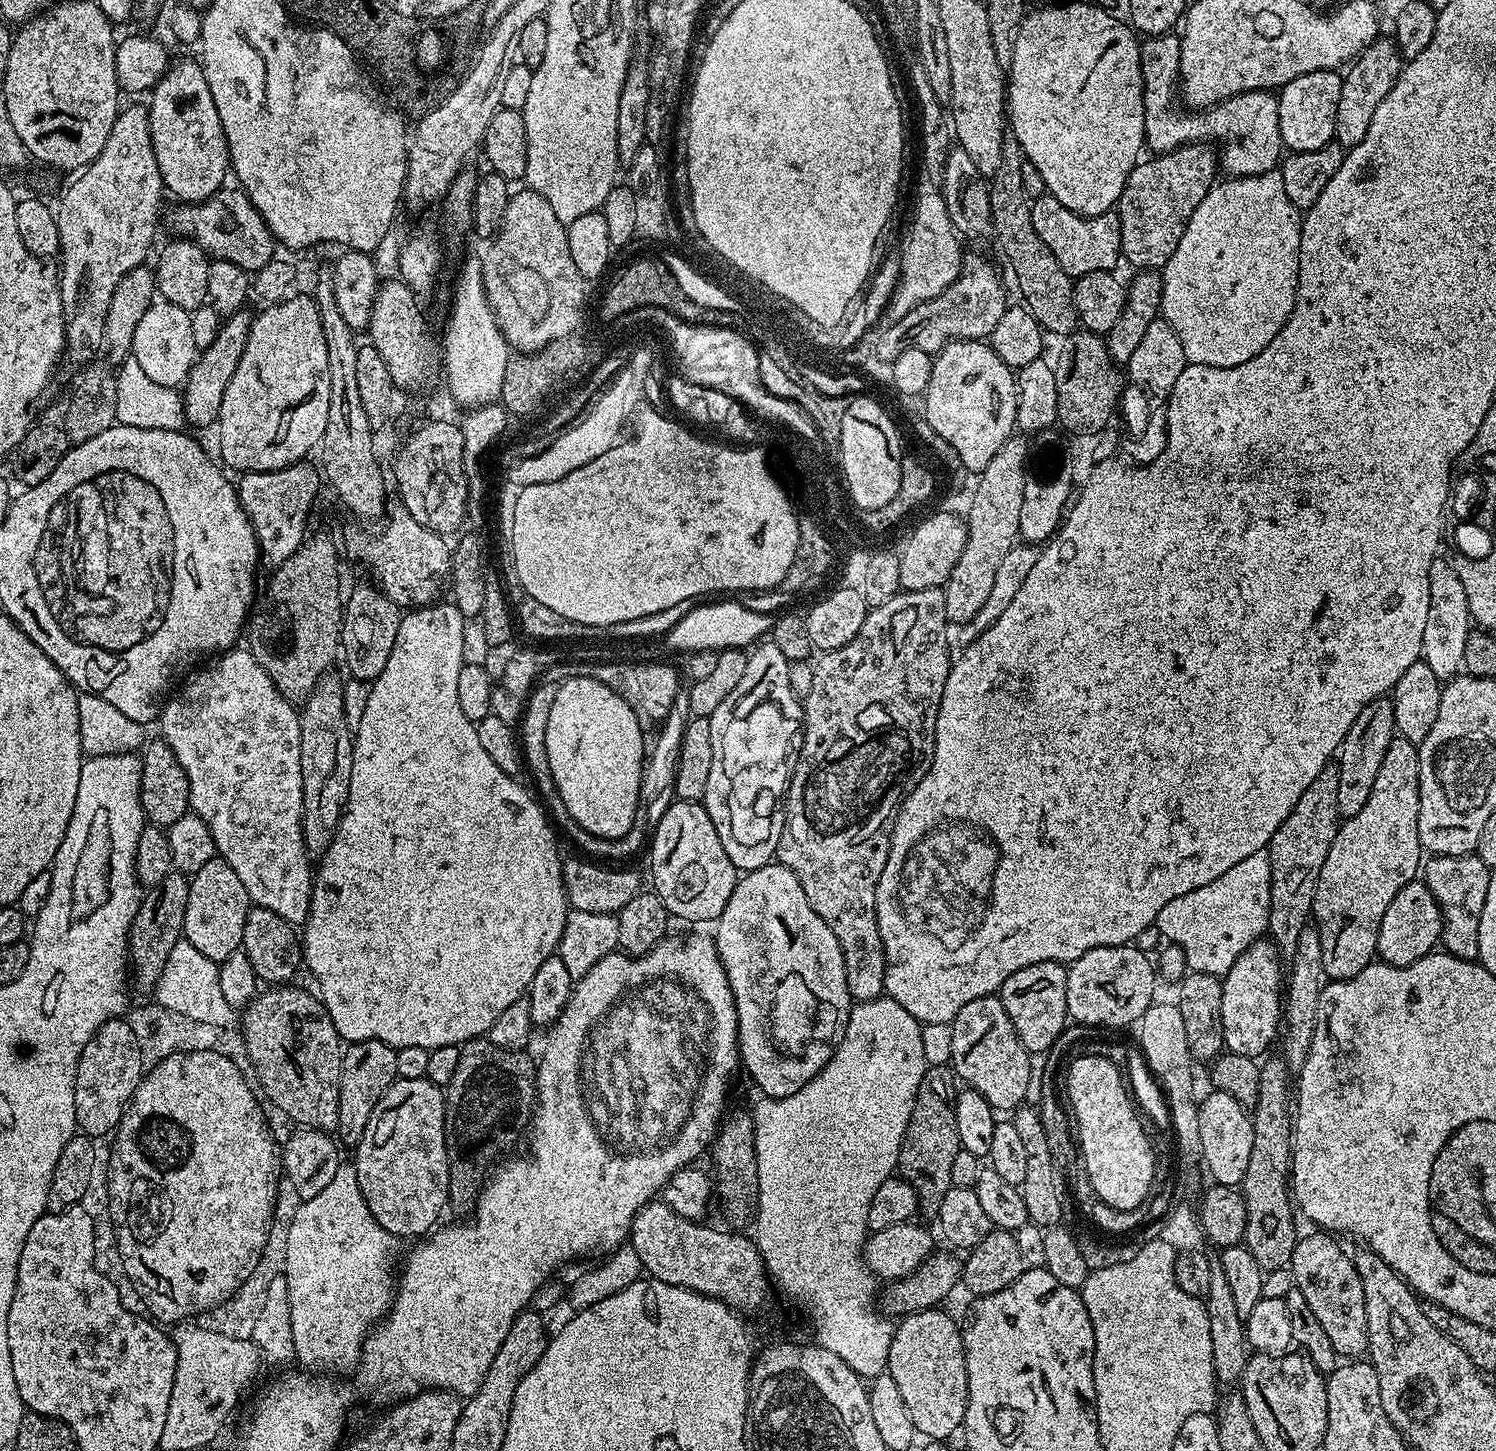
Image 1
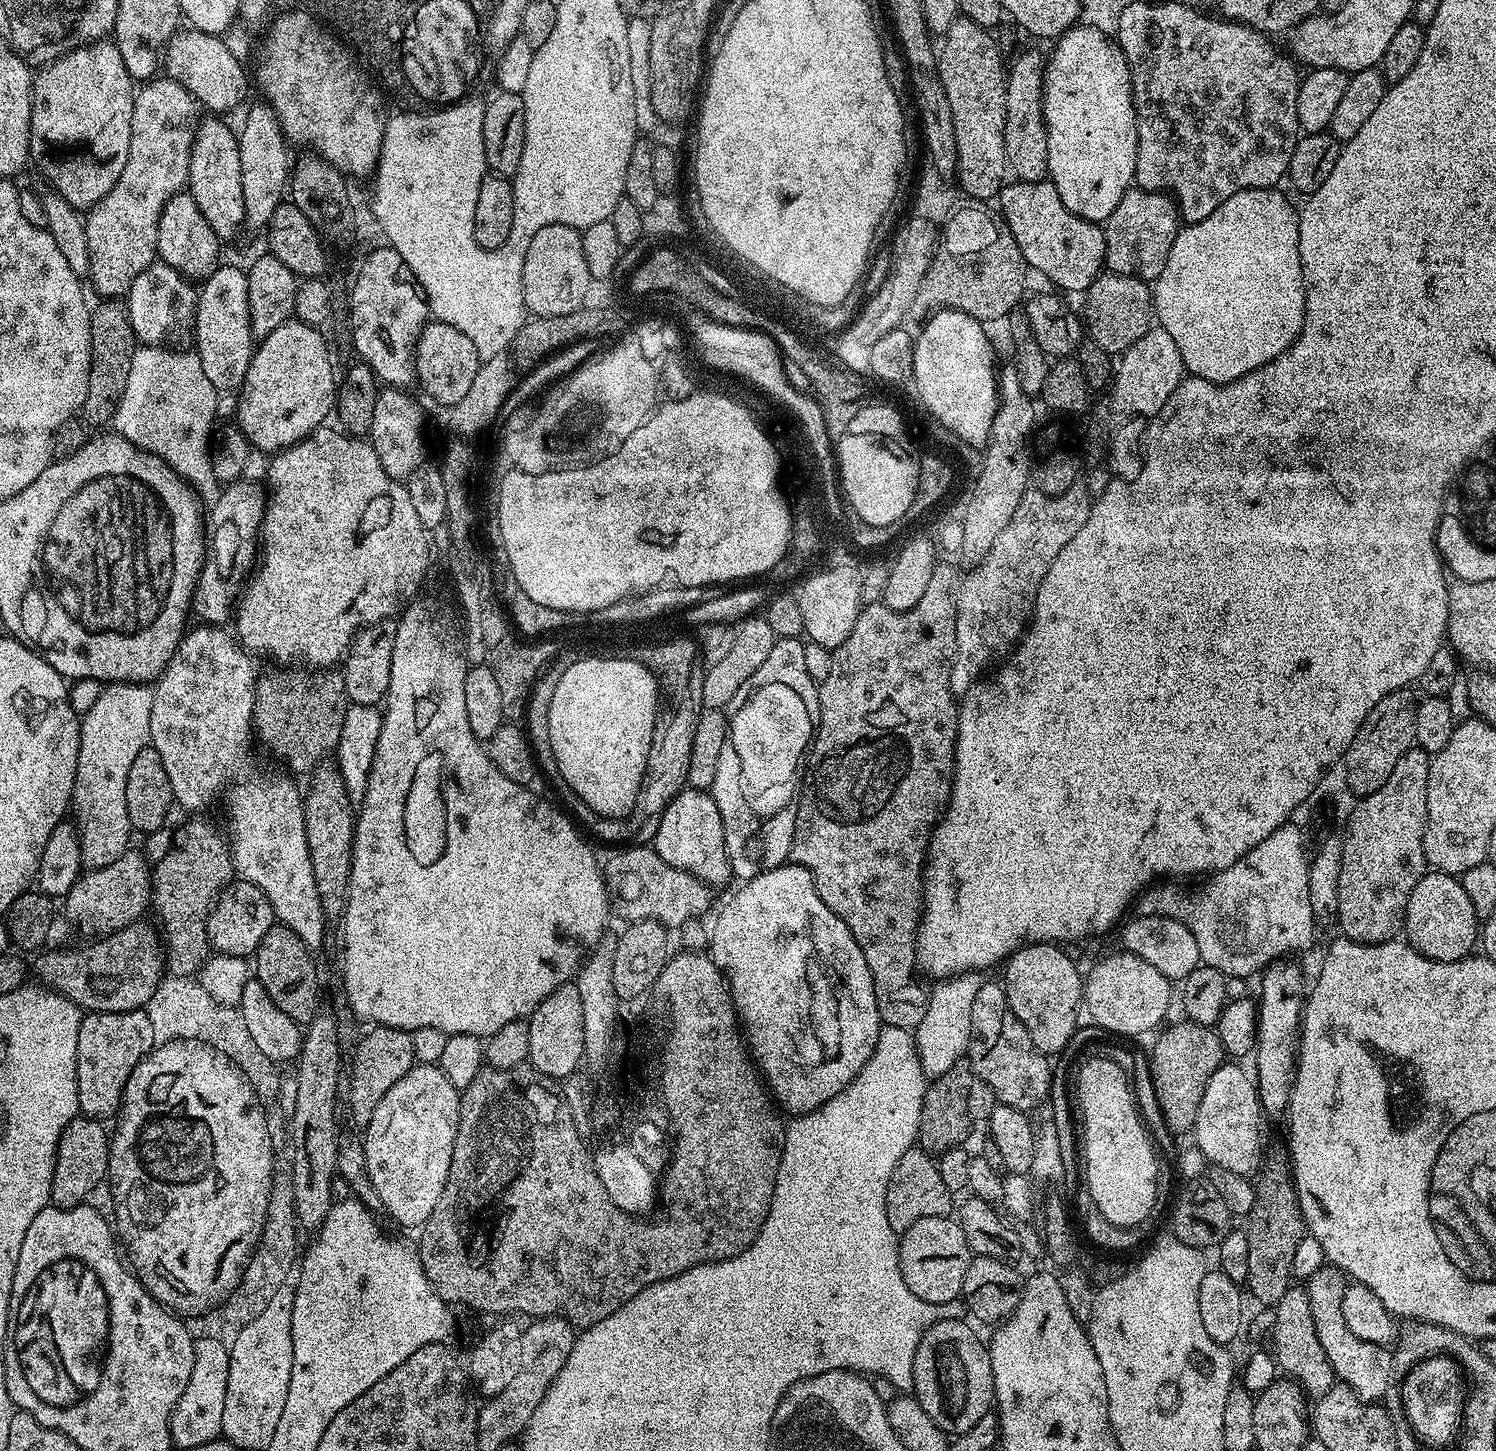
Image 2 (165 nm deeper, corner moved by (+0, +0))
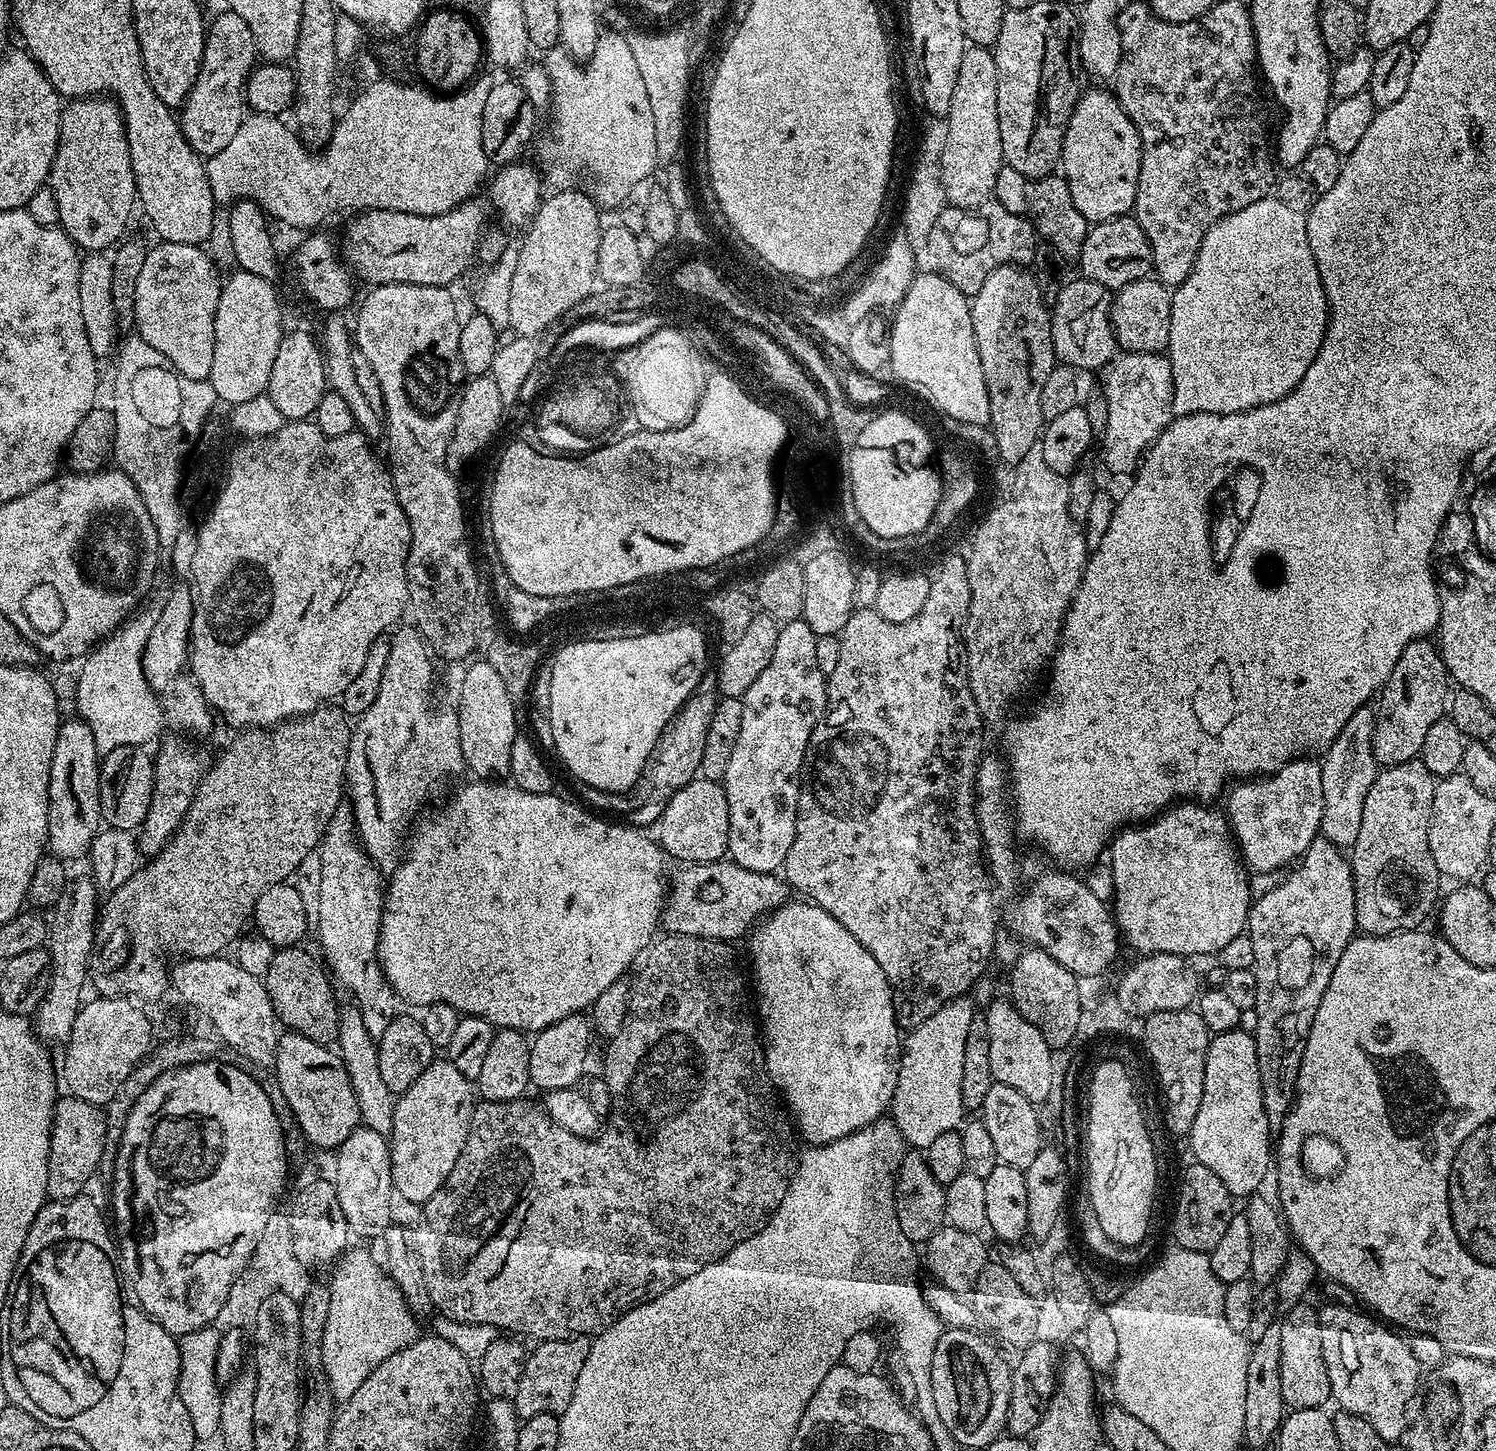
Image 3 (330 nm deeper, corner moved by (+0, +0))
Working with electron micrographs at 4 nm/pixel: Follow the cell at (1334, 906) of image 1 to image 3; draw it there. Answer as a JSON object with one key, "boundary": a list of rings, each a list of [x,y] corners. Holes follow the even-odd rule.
{"boundary":[[[1417,758],[1385,767],[1370,786],[1358,842],[1350,849],[1356,926],[1361,933],[1389,936],[1419,929],[1432,907],[1437,907],[1442,877],[1430,854],[1428,837],[1437,783],[1437,777]]]}

